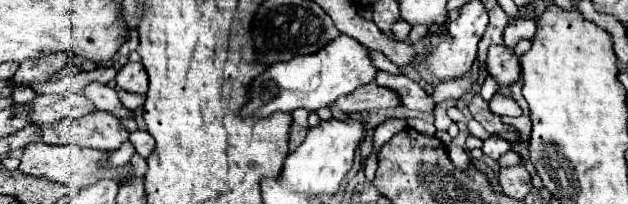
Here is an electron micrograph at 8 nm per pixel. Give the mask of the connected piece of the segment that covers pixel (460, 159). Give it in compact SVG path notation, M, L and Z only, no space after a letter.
M451 143L446 149L448 149L448 156L456 168L465 169L468 166L468 154L463 148Z

